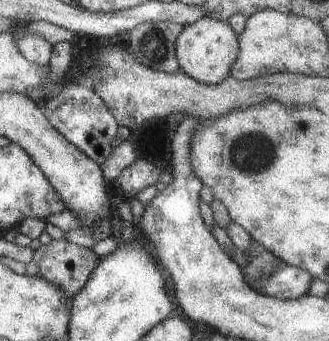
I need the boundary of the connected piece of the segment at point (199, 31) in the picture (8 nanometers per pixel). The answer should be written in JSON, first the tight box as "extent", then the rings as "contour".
{"extent":[175,16,239,85],"contour":[[[207,16],[184,26],[176,38],[175,53],[181,70],[206,85],[216,85],[229,76],[239,52],[239,36],[232,27],[227,22]]]}

